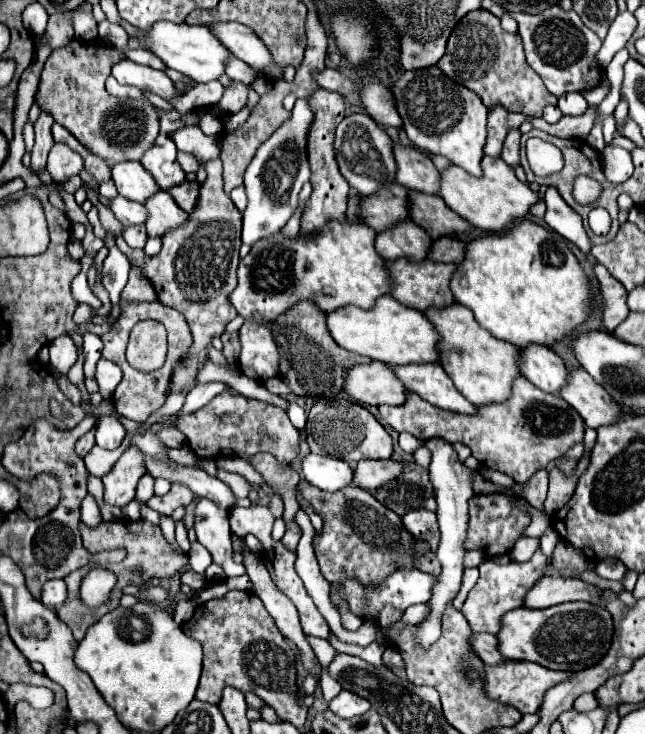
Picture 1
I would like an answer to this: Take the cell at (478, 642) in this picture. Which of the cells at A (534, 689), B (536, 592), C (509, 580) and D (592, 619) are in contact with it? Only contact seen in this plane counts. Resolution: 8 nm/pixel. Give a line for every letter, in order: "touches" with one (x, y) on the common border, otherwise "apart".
A: touches (495, 663)
B: apart
C: touches (484, 632)
D: touches (497, 649)

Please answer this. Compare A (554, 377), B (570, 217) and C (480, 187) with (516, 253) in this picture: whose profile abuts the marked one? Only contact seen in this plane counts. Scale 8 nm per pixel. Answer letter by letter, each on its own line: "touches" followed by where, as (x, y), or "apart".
A: touches (536, 343)
B: touches (561, 235)
C: touches (509, 225)

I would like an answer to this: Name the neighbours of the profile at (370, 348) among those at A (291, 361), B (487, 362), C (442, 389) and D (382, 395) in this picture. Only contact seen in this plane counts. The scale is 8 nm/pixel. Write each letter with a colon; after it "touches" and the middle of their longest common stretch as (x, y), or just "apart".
A: touches (339, 345)
B: touches (436, 331)
C: touches (414, 362)
D: touches (382, 361)

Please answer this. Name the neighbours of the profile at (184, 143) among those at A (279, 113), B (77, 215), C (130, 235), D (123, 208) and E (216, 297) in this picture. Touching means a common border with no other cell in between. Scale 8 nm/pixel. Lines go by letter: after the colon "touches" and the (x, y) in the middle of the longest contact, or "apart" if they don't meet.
A: touches (220, 145)
B: apart
C: apart
D: apart
E: touches (209, 159)

